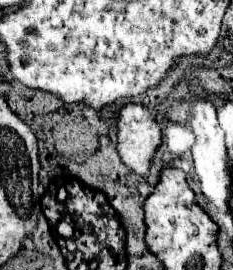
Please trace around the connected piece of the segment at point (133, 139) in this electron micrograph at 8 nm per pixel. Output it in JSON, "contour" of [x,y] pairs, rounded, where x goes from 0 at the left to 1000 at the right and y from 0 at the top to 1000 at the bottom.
{"contour":[[[541,385],[506,415],[498,563],[584,644],[627,652],[695,496],[661,430],[609,385]]]}

